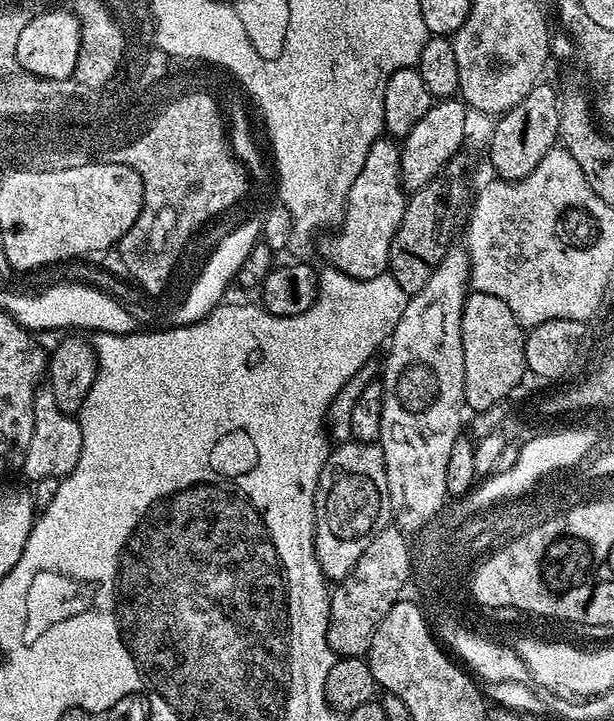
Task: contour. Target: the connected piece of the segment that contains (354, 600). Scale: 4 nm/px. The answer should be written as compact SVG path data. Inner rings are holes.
M390 526L366 546L354 570L331 589L328 602L328 641L337 657L367 657L374 634L388 611L405 595L404 587L413 575L414 552L408 549L409 537Z

